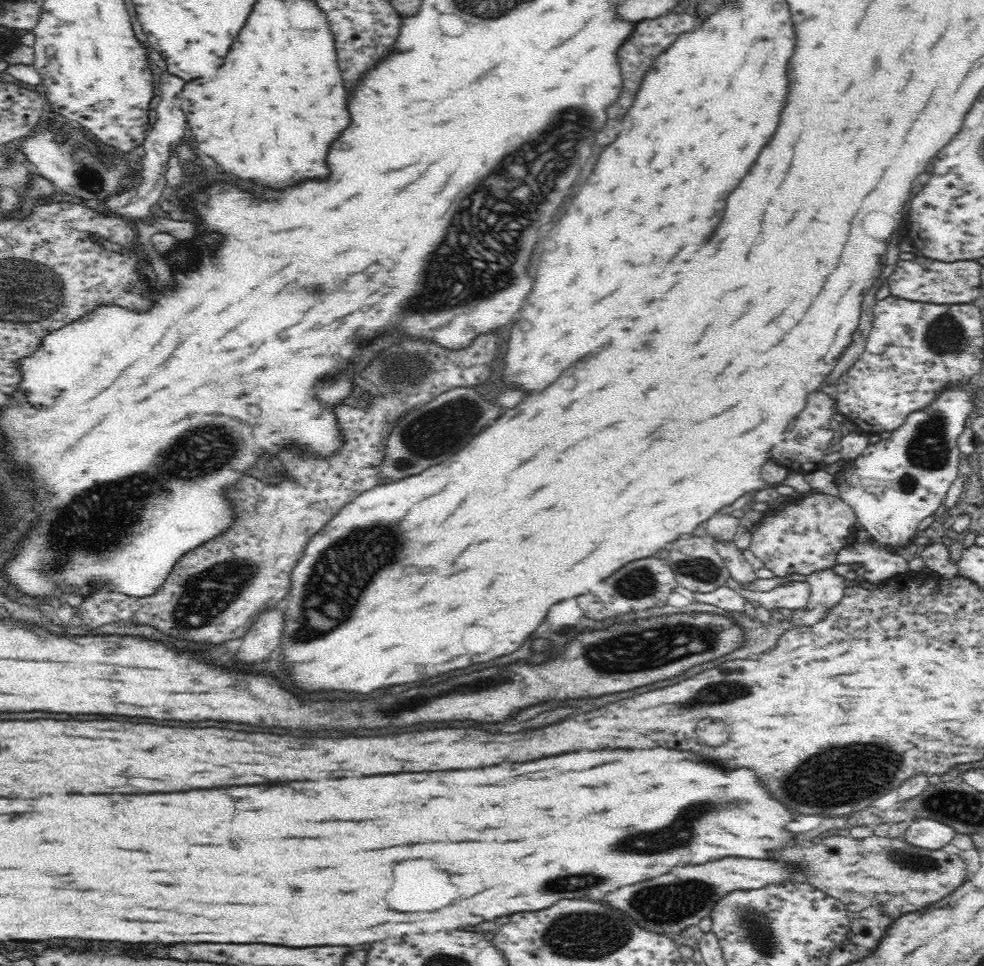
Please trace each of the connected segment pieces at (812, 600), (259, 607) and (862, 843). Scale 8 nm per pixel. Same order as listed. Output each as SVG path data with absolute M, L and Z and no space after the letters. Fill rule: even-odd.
M833 569L806 575L809 597L805 608L812 609L817 606L831 607L831 605L836 605L841 600L846 581L843 576L836 574Z
M338 404L334 408L338 428L342 430L344 444L335 455L328 456L328 460L314 460L312 456L297 456L291 452L284 452L280 456L280 462L287 471L287 477L296 478L296 486L286 486L284 480L276 488L248 488L244 480L248 476L242 476L236 486L230 490L228 498L234 504L236 510L236 522L232 524L230 531L215 539L201 544L199 547L187 552L178 560L168 578L164 581L160 592L146 598L130 598L120 596L116 592L94 592L86 596L86 600L78 607L78 626L86 628L98 628L102 624L112 622L132 622L132 624L144 624L150 626L170 638L176 640L188 640L188 642L206 642L206 644L220 644L224 640L240 638L250 624L258 620L258 616L270 608L276 608L278 602L284 598L284 588L288 588L288 570L298 560L306 540L330 518L334 516L336 508L340 504L352 502L358 494L364 490L376 486L378 458L382 456L385 445L385 435L389 432L391 420L384 420L376 408L356 408L351 405ZM176 614L186 614L186 622L192 616L202 616L202 622L198 626L194 624L180 624Z
M825 833L814 837L810 842L795 842L791 845L774 847L765 852L766 861L780 863L800 874L801 879L813 887L827 892L844 903L848 918L850 918L850 942L875 950L880 938L887 934L892 922L900 915L907 915L912 910L920 910L932 903L939 902L955 888L958 888L968 878L968 866L960 855L948 854L942 848L928 849L908 842L904 837L870 836L853 837L840 834Z

